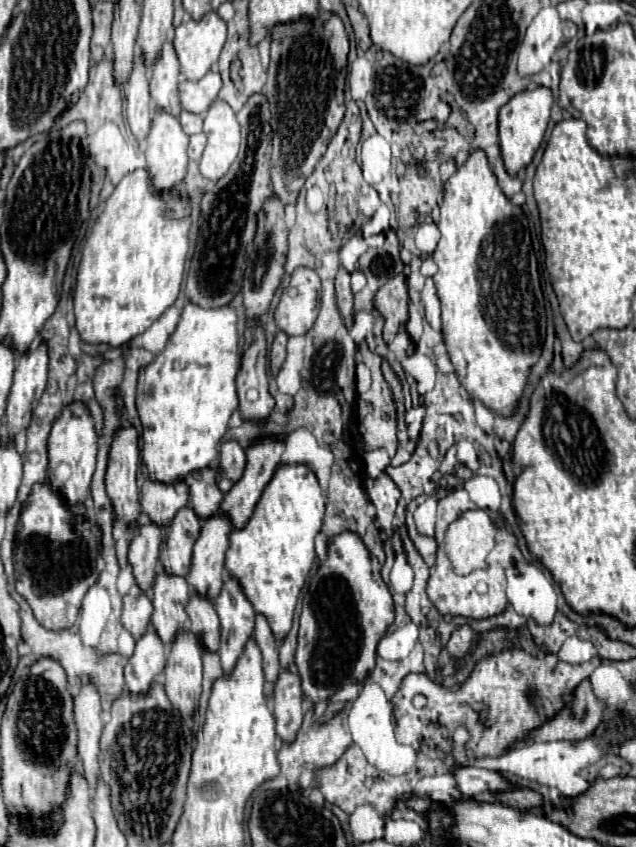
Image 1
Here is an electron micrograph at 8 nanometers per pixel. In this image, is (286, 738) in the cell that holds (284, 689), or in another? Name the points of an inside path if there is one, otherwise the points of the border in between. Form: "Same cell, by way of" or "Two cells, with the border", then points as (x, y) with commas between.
Same cell, by way of (287, 696), (281, 728)

